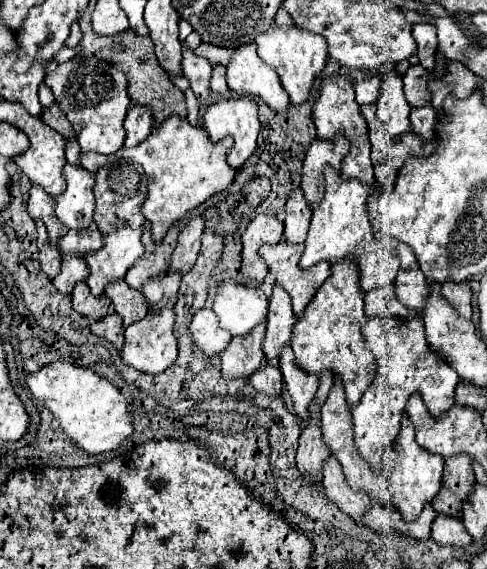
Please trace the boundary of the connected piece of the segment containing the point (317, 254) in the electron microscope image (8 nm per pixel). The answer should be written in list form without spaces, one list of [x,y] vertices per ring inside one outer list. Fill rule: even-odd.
[[[326,170],[326,192],[324,200],[314,208],[308,236],[304,240],[304,252],[298,262],[300,268],[310,268],[320,260],[328,260],[330,264],[340,262],[344,258],[354,258],[360,270],[360,288],[362,292],[388,286],[396,280],[396,270],[400,266],[398,258],[390,254],[386,246],[372,238],[370,224],[366,218],[366,196],[372,190],[358,180],[344,180],[336,170]]]

